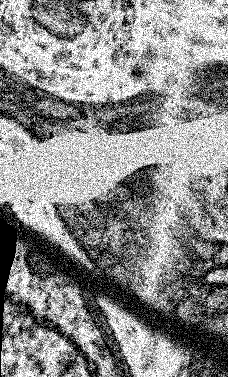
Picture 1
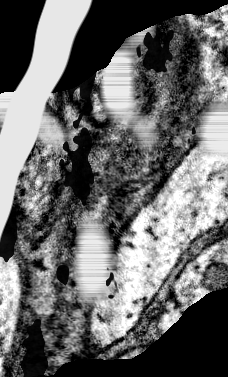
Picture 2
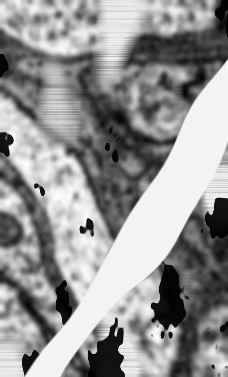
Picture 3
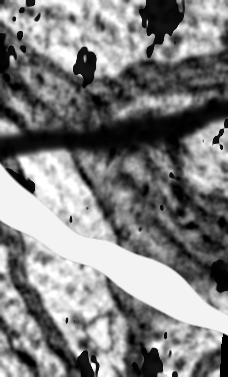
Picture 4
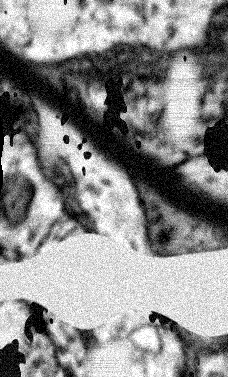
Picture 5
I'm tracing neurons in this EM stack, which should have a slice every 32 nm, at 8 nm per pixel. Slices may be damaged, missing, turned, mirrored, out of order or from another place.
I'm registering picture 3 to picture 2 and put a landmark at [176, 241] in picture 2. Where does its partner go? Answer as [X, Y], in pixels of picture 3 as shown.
[49, 197]

